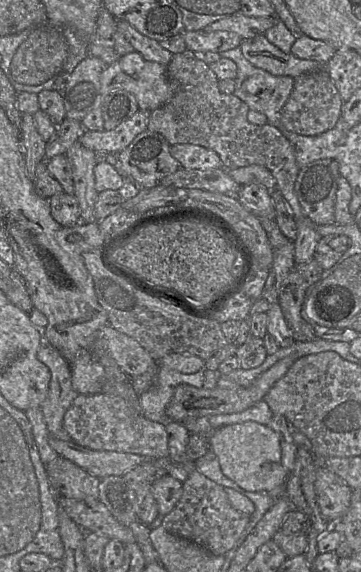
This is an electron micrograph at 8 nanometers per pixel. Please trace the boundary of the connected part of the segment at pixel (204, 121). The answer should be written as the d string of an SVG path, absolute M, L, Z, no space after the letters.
M116 20L116 30L123 33L125 38L131 43L135 51L139 52L146 60L158 62L167 67L167 75L173 84L172 97L162 106L149 113L147 130L155 131L161 134L170 145L174 144L194 144L215 151L225 169L237 169L250 165L260 165L267 168L276 179L276 189L281 193L289 204L294 220L297 226L297 237L294 240L295 263L309 262L314 259L314 252L321 235L316 231L316 225L303 212L297 195L294 190L294 184L299 172L296 163L295 151L292 144L285 138L279 129L271 124L255 125L247 120L248 106L238 97L232 94L224 94L219 90L218 78L209 68L209 65L199 60L193 51L186 49L177 54L172 54L163 48L159 41L141 34L126 20Z

